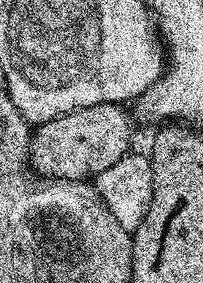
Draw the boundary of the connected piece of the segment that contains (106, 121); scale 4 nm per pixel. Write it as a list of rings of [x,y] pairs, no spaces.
[[[102,102],[38,123],[32,129],[27,153],[32,171],[40,178],[64,178],[82,182],[95,179],[132,149],[131,118],[123,110],[126,109],[120,103]]]

